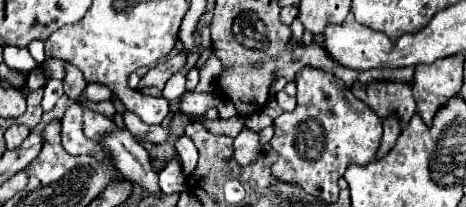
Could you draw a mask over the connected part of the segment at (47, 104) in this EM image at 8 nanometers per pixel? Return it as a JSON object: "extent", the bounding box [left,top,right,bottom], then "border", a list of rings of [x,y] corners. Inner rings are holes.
{"extent":[43,80,63,112],"border":[[[47,80],[45,96],[43,96],[43,110],[49,112],[61,96],[63,96],[63,82],[61,80]]]}

